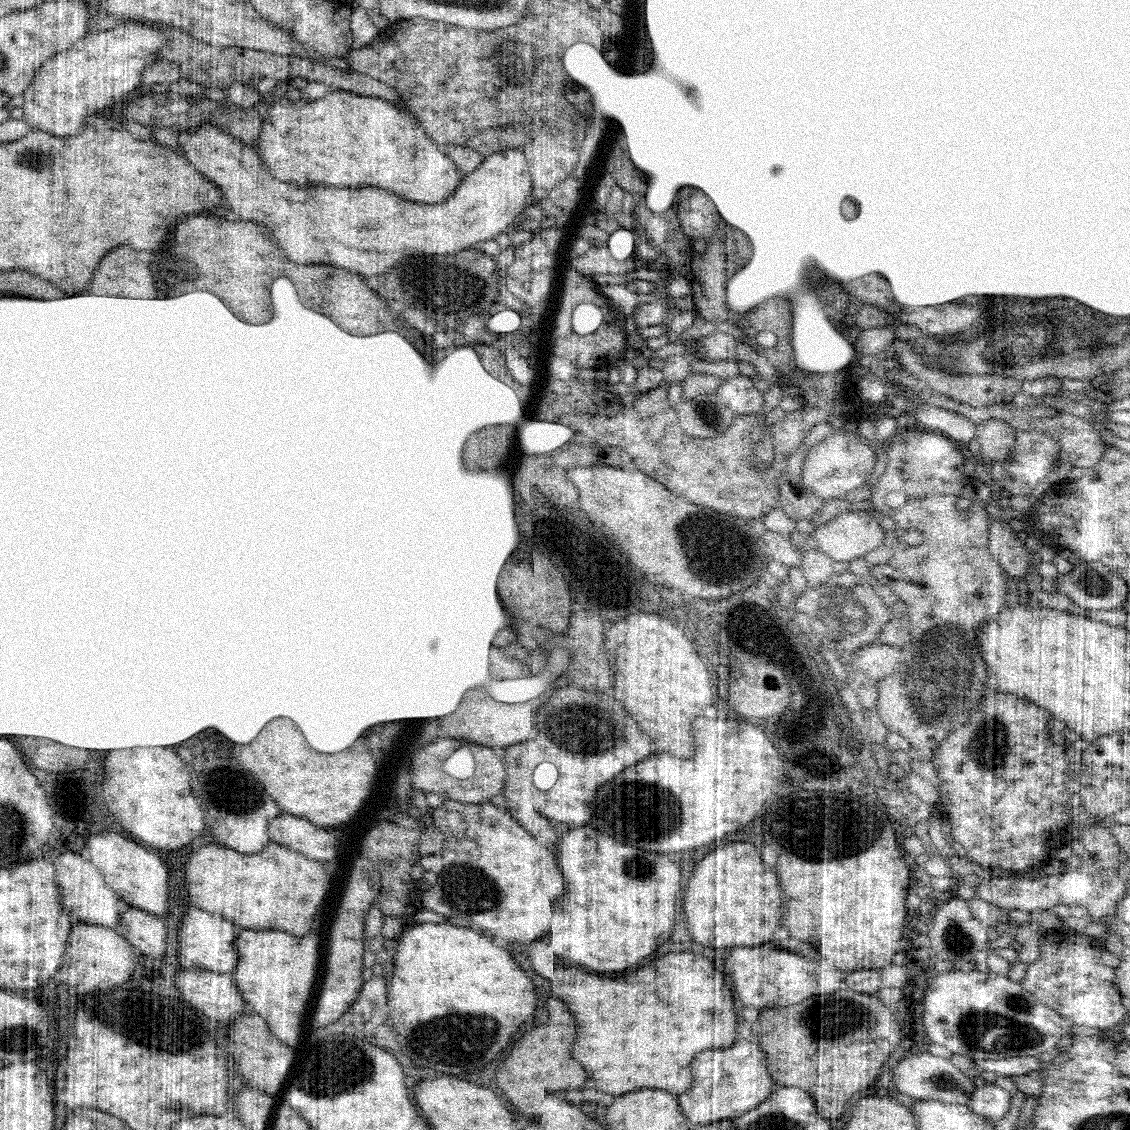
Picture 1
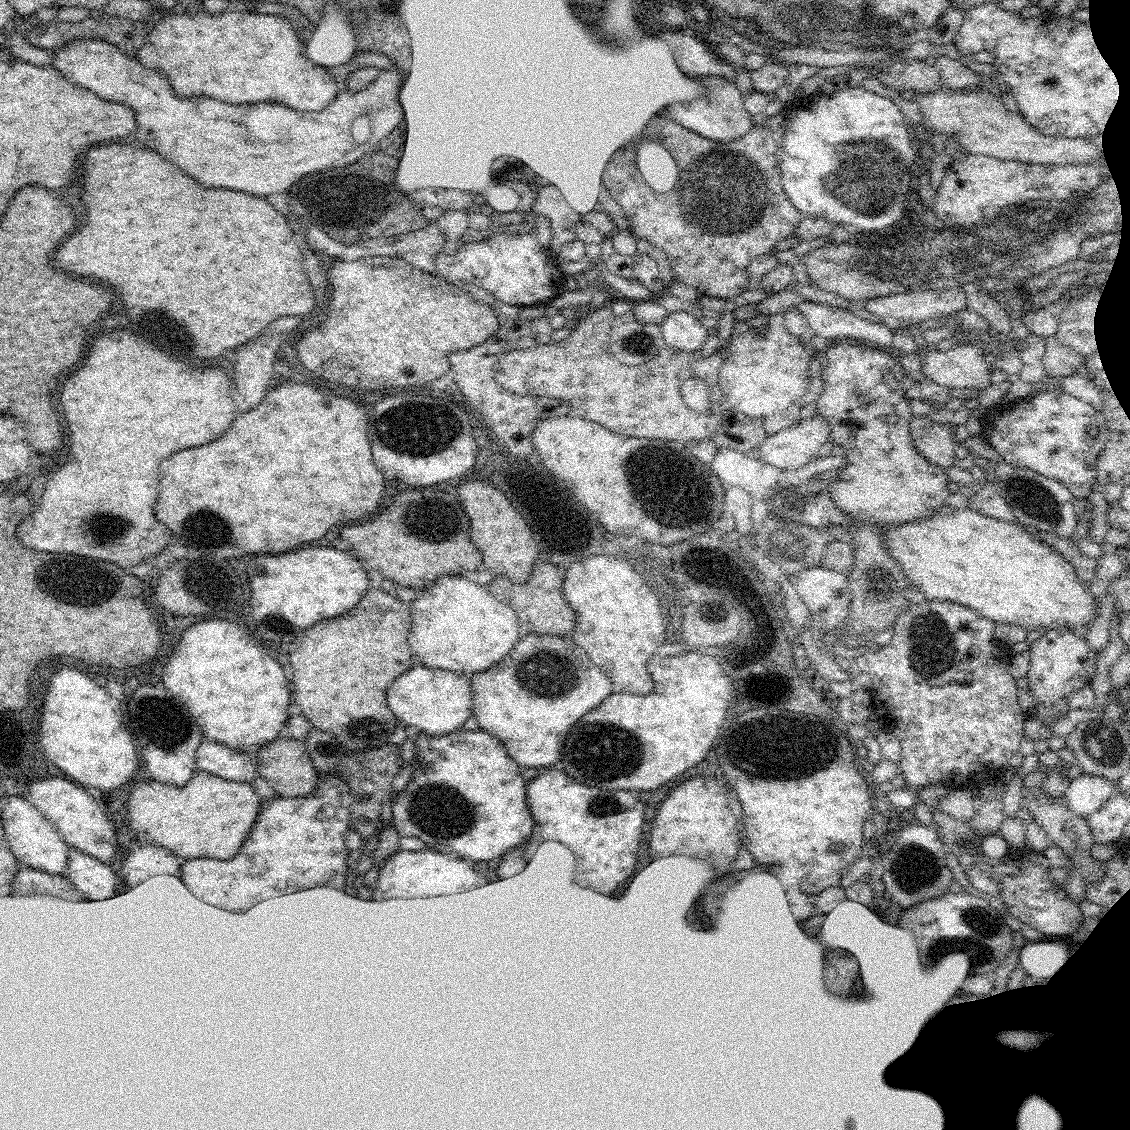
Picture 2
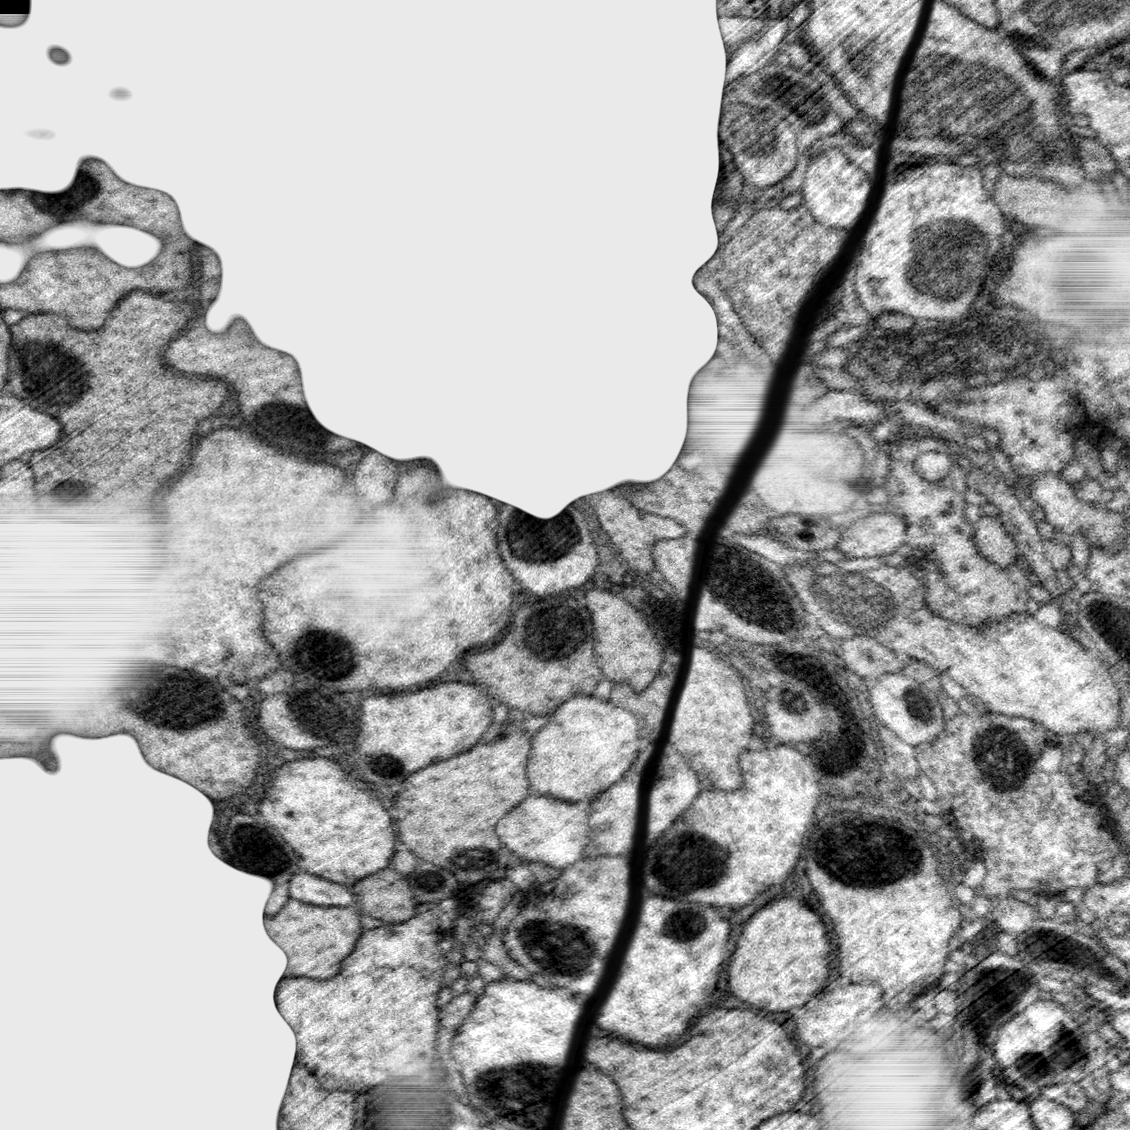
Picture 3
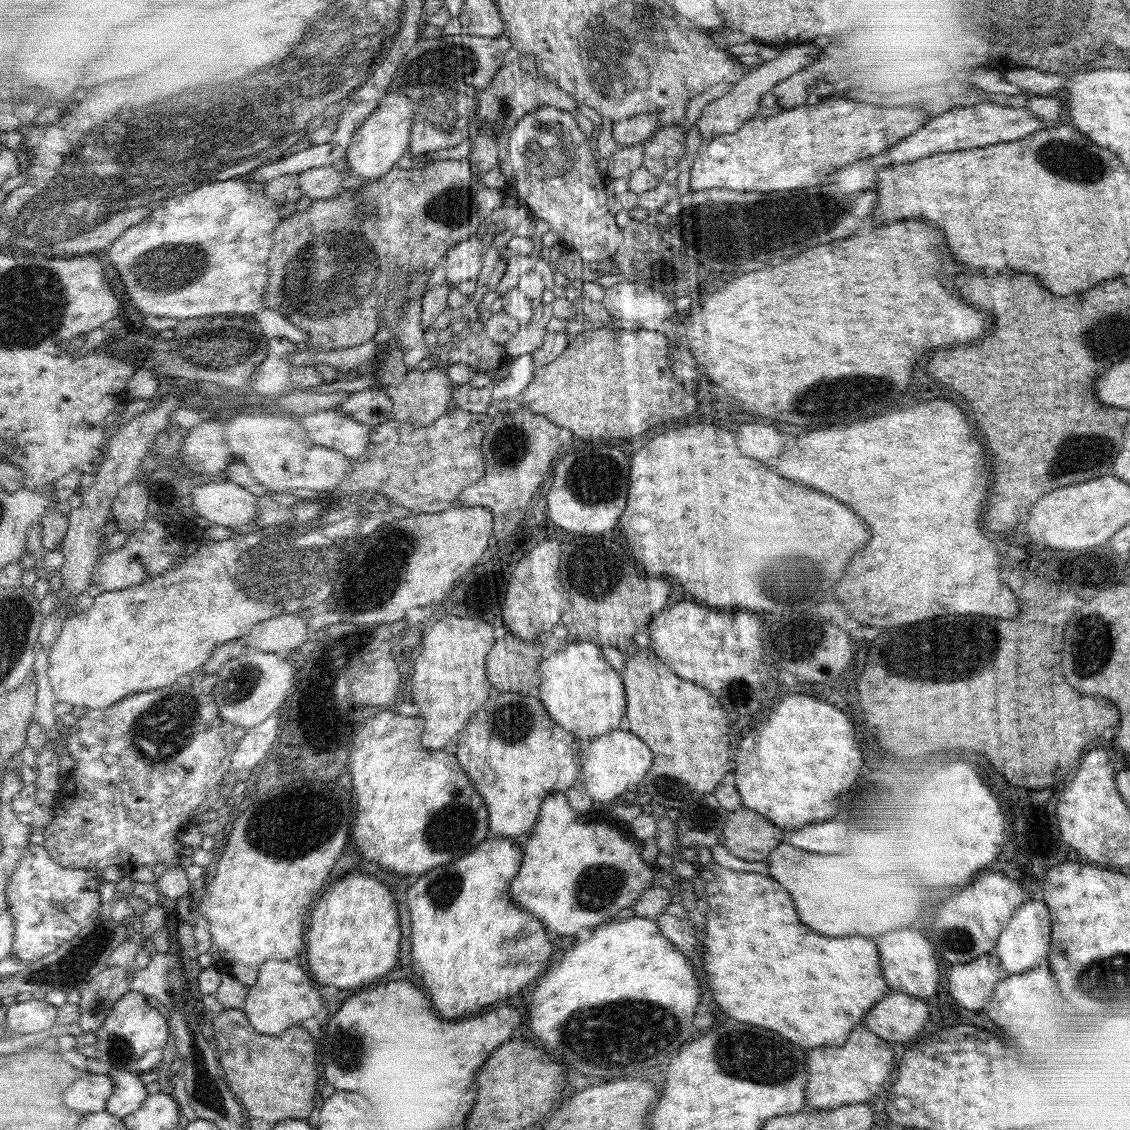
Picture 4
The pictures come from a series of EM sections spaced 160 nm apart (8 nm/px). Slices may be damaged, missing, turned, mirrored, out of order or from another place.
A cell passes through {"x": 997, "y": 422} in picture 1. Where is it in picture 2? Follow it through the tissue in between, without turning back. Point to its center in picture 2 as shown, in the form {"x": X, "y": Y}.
{"x": 965, "y": 366}

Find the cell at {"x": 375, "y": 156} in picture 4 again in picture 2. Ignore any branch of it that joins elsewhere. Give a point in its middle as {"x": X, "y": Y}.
{"x": 711, "y": 106}

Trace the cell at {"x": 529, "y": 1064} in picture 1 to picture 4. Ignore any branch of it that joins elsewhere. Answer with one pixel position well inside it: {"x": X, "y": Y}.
{"x": 516, "y": 1083}

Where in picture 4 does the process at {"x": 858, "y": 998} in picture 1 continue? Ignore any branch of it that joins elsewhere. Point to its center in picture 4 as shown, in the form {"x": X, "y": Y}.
{"x": 269, "y": 1077}

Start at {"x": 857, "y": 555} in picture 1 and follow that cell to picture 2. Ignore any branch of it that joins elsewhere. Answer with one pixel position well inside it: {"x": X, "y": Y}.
{"x": 792, "y": 448}

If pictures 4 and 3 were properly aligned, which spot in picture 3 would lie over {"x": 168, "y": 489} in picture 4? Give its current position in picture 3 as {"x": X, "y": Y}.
{"x": 937, "y": 510}

